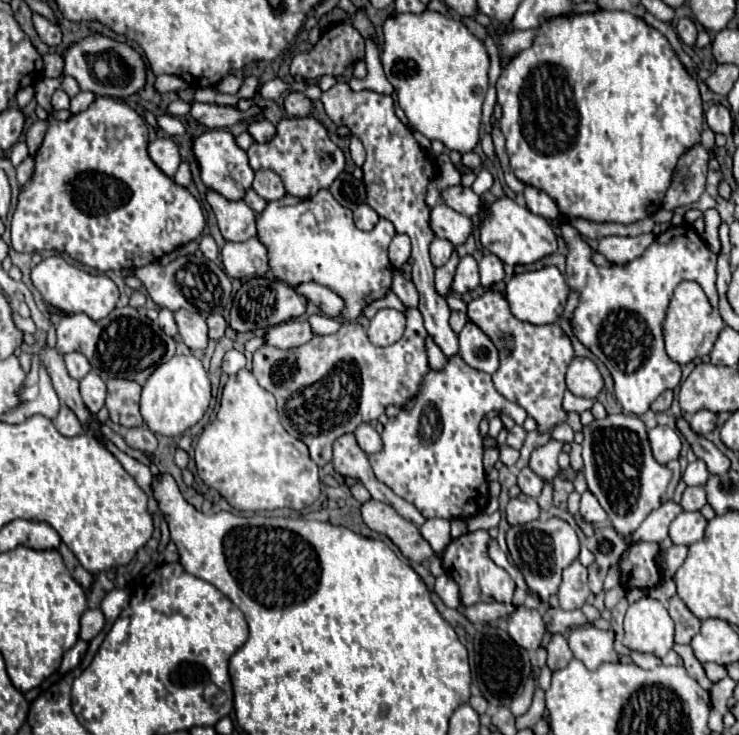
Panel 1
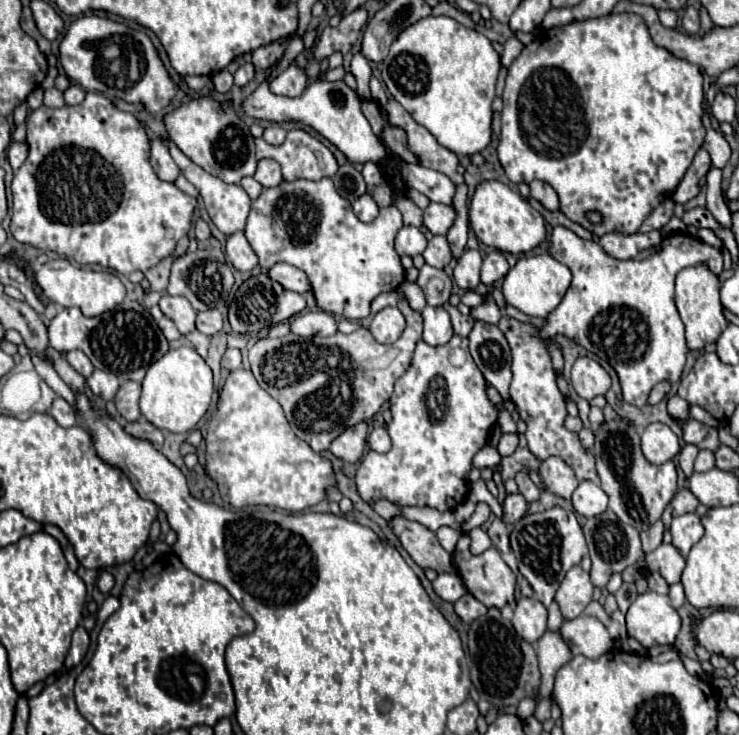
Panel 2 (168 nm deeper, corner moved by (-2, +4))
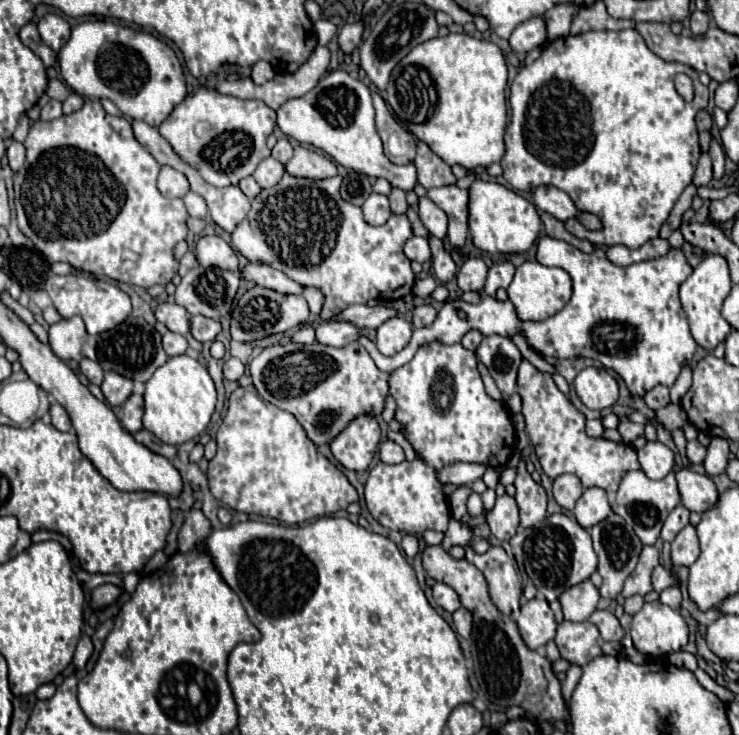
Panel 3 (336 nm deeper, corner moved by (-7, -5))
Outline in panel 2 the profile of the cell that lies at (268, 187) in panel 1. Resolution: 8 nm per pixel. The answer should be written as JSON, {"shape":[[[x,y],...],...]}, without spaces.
{"shape":[[[260,159],[258,161],[258,169],[254,173],[254,179],[262,187],[278,187],[278,183],[284,181],[284,177],[280,173],[280,165],[272,159]]]}

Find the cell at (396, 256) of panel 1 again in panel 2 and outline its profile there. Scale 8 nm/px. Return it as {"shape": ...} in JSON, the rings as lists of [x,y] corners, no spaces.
{"shape":[[[402,227],[396,235],[396,251],[398,255],[420,255],[426,249],[426,237],[418,227]]]}

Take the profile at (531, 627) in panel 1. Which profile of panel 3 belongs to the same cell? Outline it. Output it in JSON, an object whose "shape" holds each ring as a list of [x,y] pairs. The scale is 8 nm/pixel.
{"shape":[[[535,596],[533,600],[527,600],[521,606],[517,626],[525,644],[531,650],[537,650],[539,646],[545,646],[549,640],[555,638],[557,622],[553,618],[553,610],[549,608],[547,600],[543,596]]]}

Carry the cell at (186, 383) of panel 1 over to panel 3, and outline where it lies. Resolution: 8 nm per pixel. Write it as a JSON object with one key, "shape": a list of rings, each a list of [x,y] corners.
{"shape":[[[187,354],[181,356],[173,356],[169,358],[161,368],[157,368],[157,372],[147,380],[147,388],[145,388],[145,414],[143,414],[143,428],[147,428],[151,434],[155,434],[159,440],[163,440],[165,444],[183,444],[187,440],[195,440],[209,424],[211,414],[215,410],[215,400],[217,400],[217,392],[213,386],[213,380],[207,372],[207,368],[203,364],[199,364],[193,358],[183,358]]]}

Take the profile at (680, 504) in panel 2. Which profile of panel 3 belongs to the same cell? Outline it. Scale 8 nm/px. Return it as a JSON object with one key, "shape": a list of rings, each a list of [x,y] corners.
{"shape":[[[677,506],[669,516],[667,516],[667,520],[665,520],[665,524],[663,524],[663,530],[661,530],[661,540],[663,542],[673,542],[675,540],[675,536],[685,528],[689,524],[689,510],[685,508],[685,506]]]}

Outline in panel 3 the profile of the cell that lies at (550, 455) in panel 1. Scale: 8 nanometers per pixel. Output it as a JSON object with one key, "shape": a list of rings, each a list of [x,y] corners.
{"shape":[[[561,474],[559,478],[553,480],[553,496],[557,504],[565,510],[573,510],[575,502],[579,500],[583,492],[581,480],[575,474]]]}

